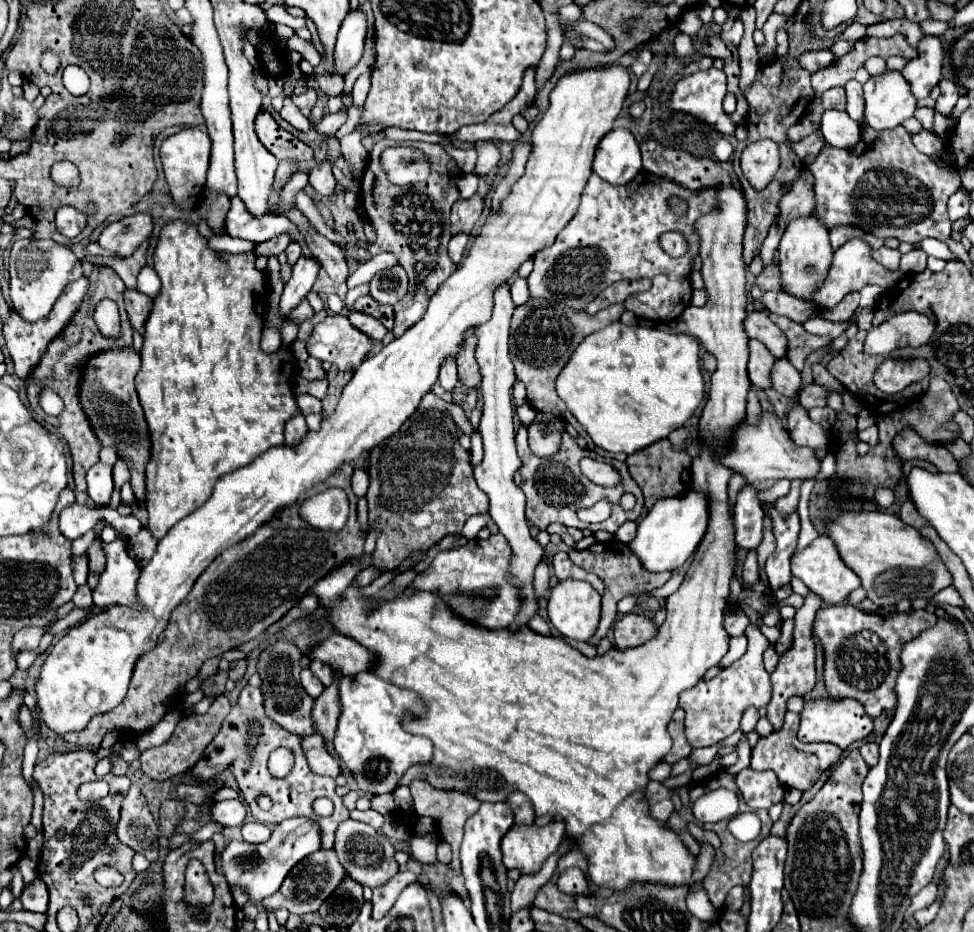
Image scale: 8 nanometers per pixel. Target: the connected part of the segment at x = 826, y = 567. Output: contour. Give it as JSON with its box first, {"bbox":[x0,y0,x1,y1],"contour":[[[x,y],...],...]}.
{"bbox":[792,535,860,605],"contour":[[[820,535],[812,545],[808,545],[802,553],[792,557],[792,573],[804,581],[804,585],[816,593],[826,605],[840,605],[848,599],[848,595],[860,587],[860,579],[856,573],[840,559],[834,541],[826,535]]]}

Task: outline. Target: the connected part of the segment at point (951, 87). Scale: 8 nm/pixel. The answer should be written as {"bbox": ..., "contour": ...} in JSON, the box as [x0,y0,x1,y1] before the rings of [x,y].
{"bbox":[934,79,958,115],"contour":[[[950,79],[940,81],[940,97],[936,99],[934,111],[942,113],[942,115],[950,115],[954,105],[956,105],[956,101],[958,101],[958,87],[956,87],[956,83],[950,81]]]}

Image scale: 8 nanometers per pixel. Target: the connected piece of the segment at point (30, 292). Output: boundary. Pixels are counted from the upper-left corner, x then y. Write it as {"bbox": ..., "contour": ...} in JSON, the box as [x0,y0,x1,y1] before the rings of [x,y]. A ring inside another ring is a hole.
{"bbox":[8,239,82,321],"contour":[[[50,239],[16,241],[10,251],[8,271],[10,271],[10,297],[12,297],[14,309],[26,321],[46,317],[50,313],[54,301],[58,299],[60,291],[64,289],[64,285],[82,277],[80,259],[68,247],[64,247],[56,241],[50,241]]]}

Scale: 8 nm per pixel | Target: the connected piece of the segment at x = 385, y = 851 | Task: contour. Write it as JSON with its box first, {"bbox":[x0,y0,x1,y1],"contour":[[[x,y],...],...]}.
{"bbox":[334,819,398,887],"contour":[[[348,819],[344,823],[340,823],[338,831],[336,831],[336,845],[334,845],[340,863],[344,865],[344,869],[348,871],[348,875],[352,879],[356,879],[360,885],[364,887],[380,887],[384,883],[388,883],[396,873],[398,873],[398,863],[394,859],[394,847],[392,843],[374,827]]]}

